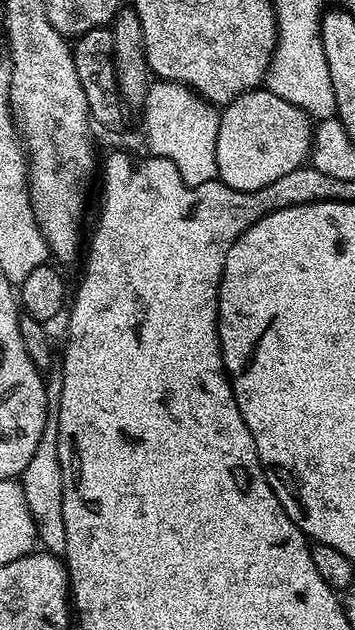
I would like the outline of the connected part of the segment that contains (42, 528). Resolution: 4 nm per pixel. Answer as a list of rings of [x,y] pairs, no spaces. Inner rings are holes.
[[[54,366],[45,375],[46,386],[46,426],[43,428],[42,439],[38,442],[38,449],[33,459],[21,474],[23,492],[26,504],[30,508],[31,516],[35,520],[36,536],[39,545],[54,555],[63,555],[66,546],[66,528],[62,520],[62,474],[61,462],[58,460],[58,419],[61,412],[62,376],[61,367]]]

